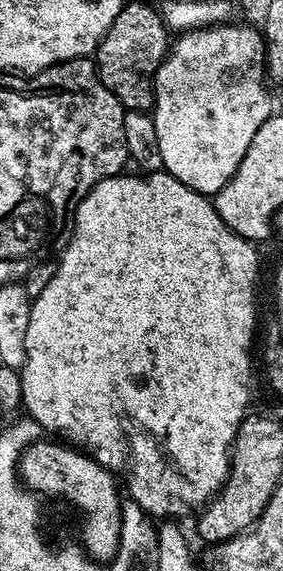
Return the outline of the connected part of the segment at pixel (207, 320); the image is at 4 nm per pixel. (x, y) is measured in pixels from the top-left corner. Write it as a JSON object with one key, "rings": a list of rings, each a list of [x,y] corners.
{"rings":[[[123,172],[100,180],[100,184],[84,196],[74,217],[74,234],[57,259],[48,288],[31,301],[31,322],[24,339],[26,359],[20,369],[22,406],[45,433],[46,430],[50,433],[47,435],[73,444],[95,458],[111,474],[120,478],[122,474],[125,493],[140,504],[142,511],[151,519],[182,520],[185,514],[193,515],[200,504],[215,497],[226,483],[226,477],[230,475],[234,438],[242,426],[242,419],[248,414],[246,405],[250,402],[250,345],[254,342],[254,281],[258,278],[258,254],[254,251],[257,250],[255,243],[246,241],[226,227],[207,195],[197,194],[165,172],[130,173]]]}

